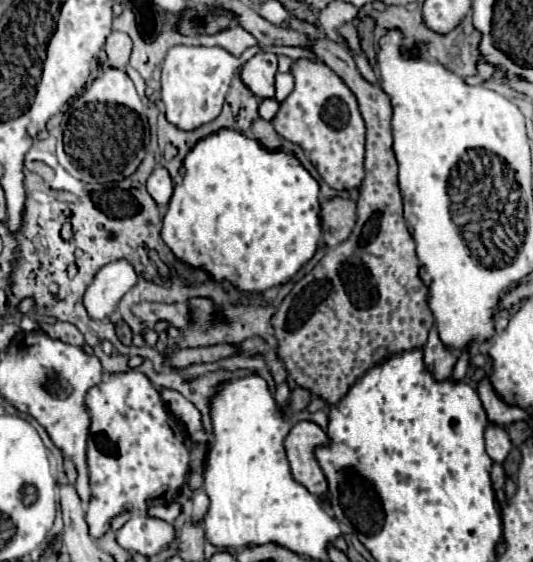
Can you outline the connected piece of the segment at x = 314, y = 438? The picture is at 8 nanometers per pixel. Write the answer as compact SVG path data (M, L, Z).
M300 421L298 425L294 425L284 441L292 477L314 495L326 491L324 473L314 459L314 447L324 443L328 443L326 433L310 421Z

